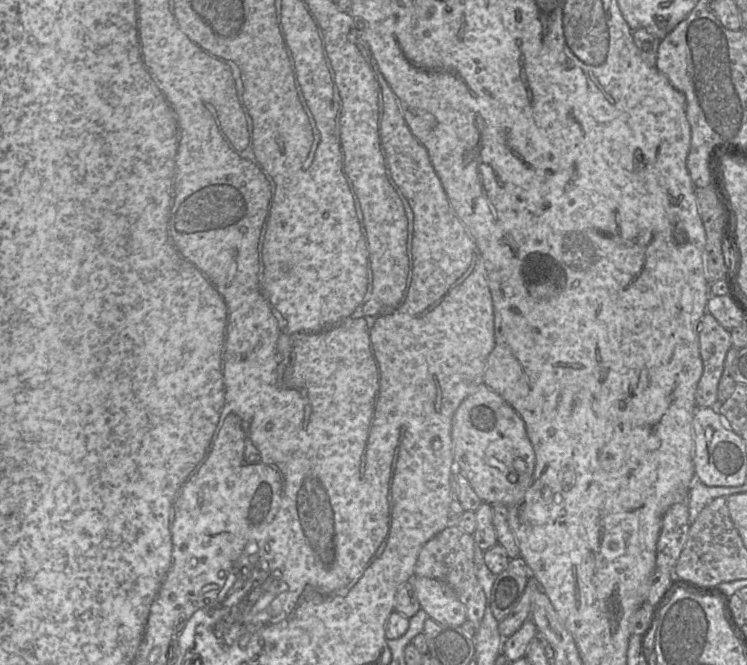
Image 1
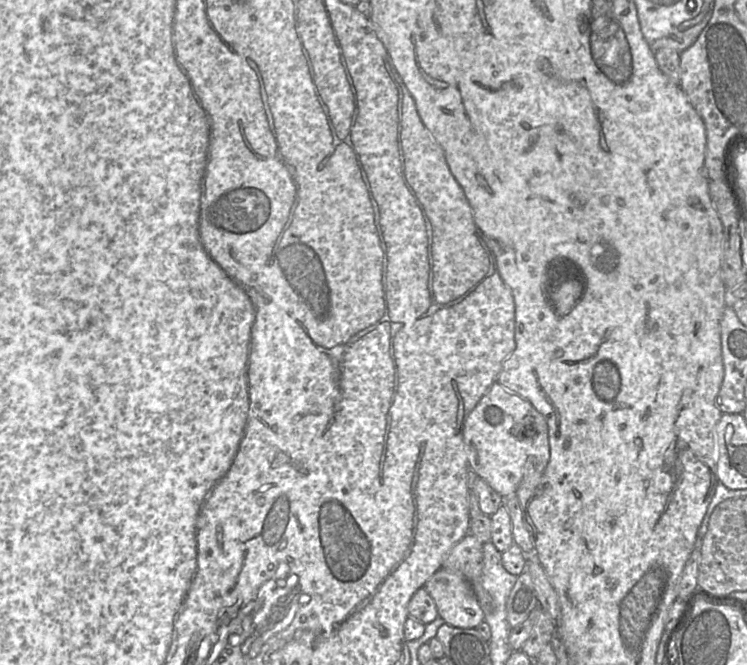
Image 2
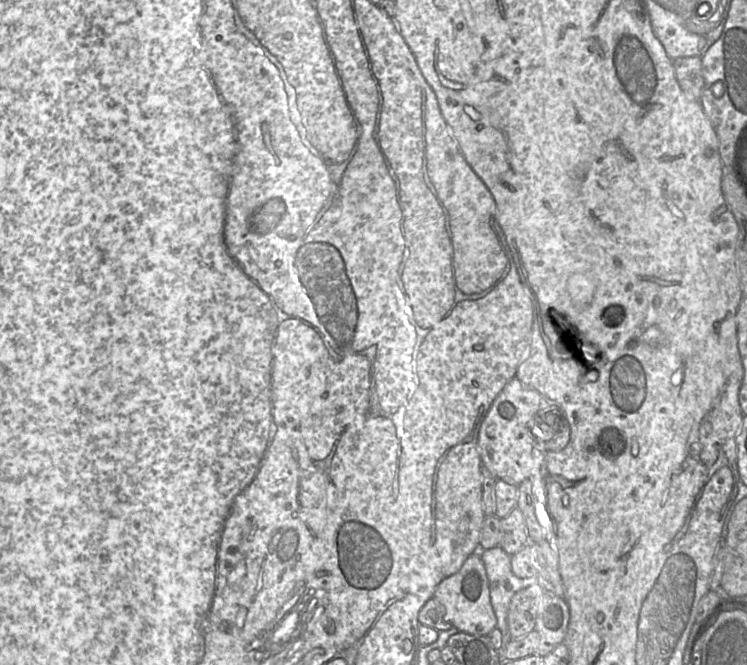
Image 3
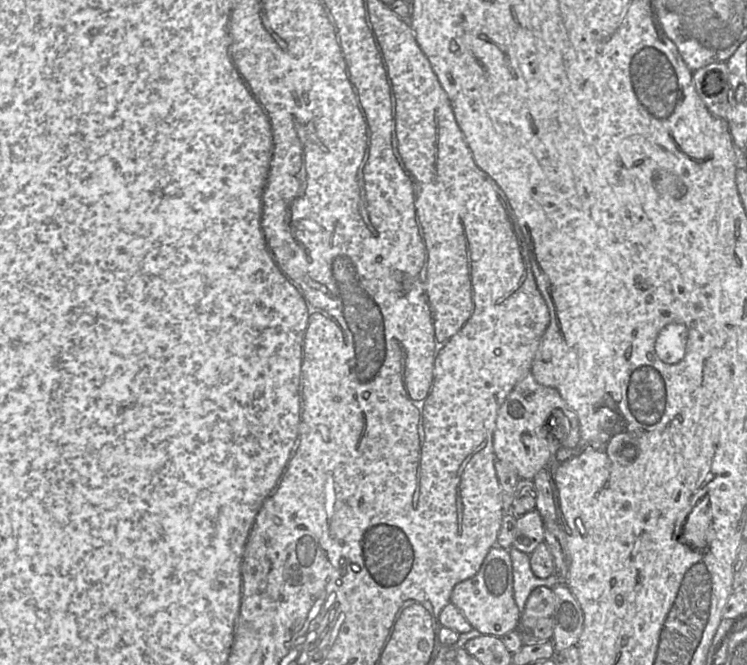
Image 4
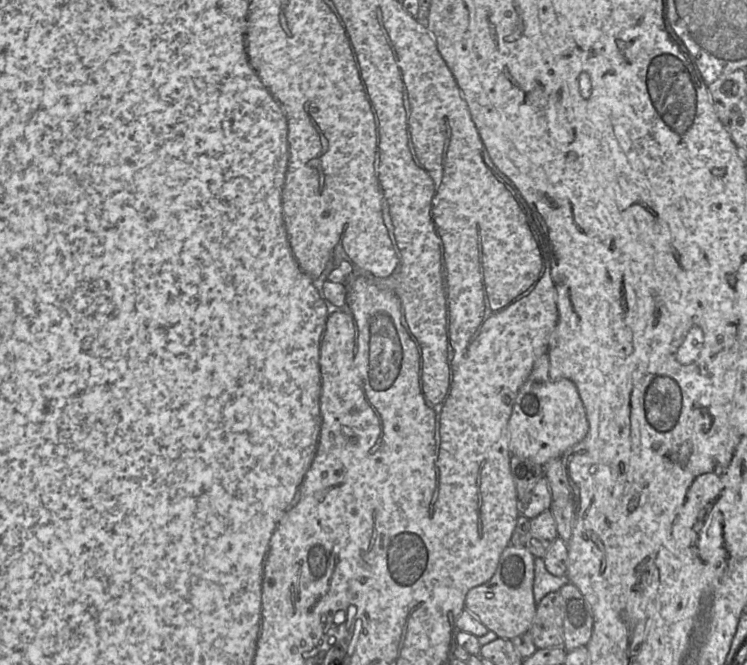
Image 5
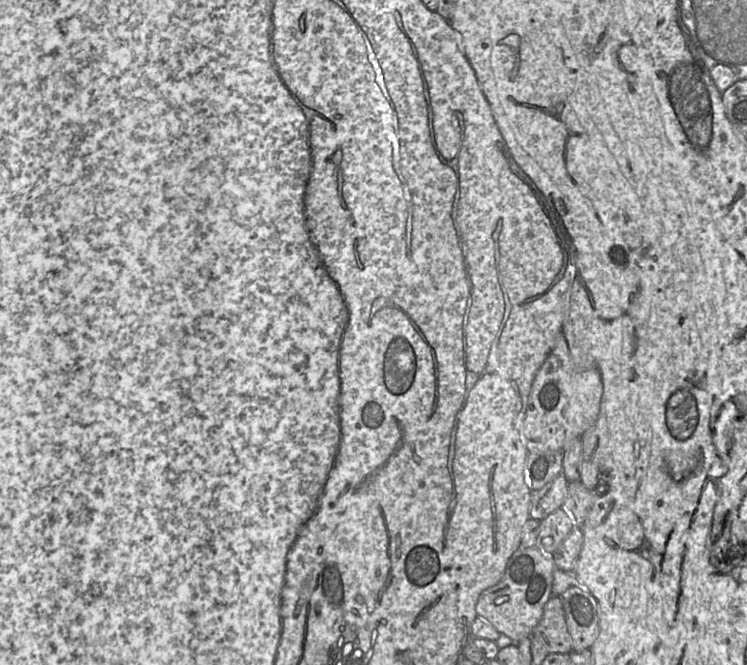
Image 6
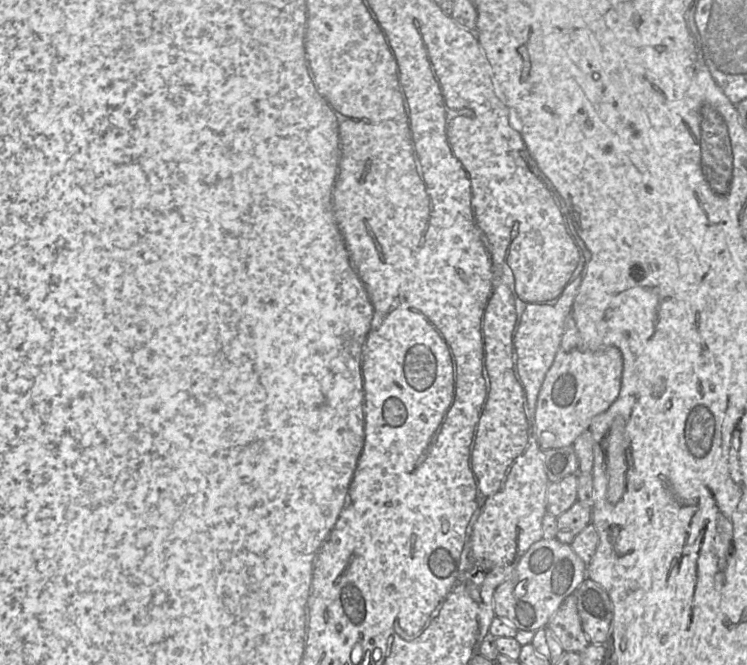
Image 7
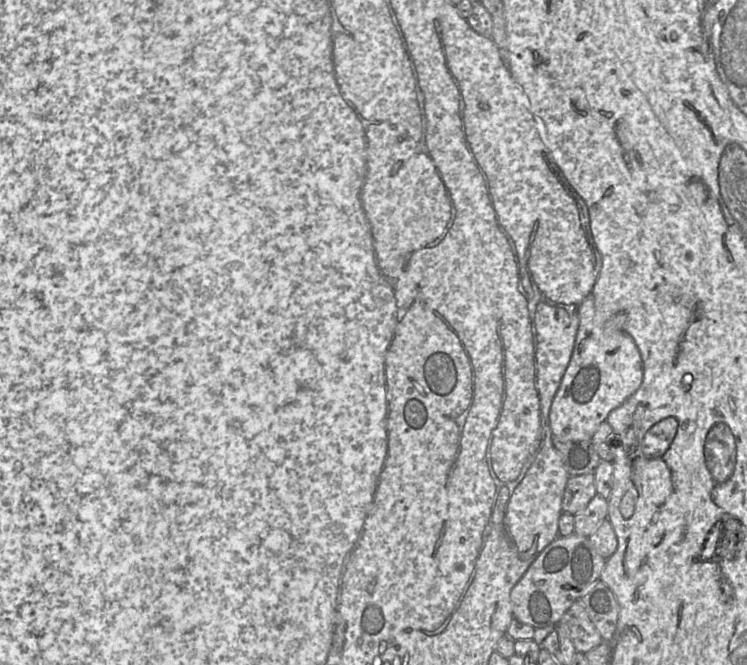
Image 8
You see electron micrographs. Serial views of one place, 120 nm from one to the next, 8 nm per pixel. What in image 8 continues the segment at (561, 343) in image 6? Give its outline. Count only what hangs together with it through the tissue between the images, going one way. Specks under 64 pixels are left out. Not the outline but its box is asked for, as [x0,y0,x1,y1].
[549,296,643,441]

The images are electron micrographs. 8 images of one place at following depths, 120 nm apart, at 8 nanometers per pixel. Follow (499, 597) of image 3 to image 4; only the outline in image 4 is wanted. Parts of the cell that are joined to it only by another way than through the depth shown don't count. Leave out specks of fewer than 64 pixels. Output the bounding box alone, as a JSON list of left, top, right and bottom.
[508,547,563,611]

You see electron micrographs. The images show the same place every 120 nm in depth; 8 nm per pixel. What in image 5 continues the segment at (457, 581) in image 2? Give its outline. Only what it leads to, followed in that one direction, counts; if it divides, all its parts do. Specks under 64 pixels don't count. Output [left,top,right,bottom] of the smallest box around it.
[465,545,537,639]

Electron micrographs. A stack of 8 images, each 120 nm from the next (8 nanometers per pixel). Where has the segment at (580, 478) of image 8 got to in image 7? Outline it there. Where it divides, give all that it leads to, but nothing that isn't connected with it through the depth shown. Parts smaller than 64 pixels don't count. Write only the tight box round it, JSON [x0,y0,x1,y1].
[546,474,578,517]

